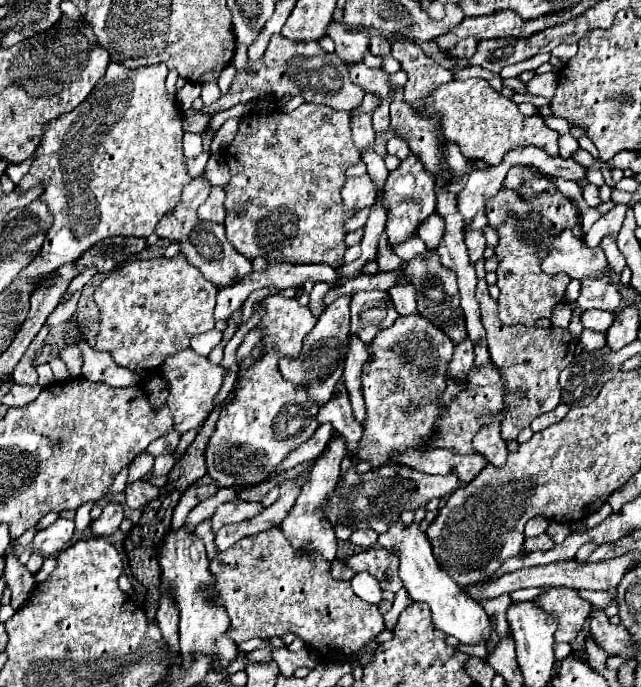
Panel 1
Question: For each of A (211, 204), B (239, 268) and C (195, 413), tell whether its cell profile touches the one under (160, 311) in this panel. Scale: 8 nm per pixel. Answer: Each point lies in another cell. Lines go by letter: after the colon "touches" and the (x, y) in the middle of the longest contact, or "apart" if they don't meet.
A: apart
B: touches (198, 269)
C: touches (185, 349)

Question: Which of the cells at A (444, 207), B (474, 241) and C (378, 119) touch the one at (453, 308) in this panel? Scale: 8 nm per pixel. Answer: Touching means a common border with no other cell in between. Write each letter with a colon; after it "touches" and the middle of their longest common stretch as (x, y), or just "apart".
A: touches (457, 288)
B: apart
C: apart

